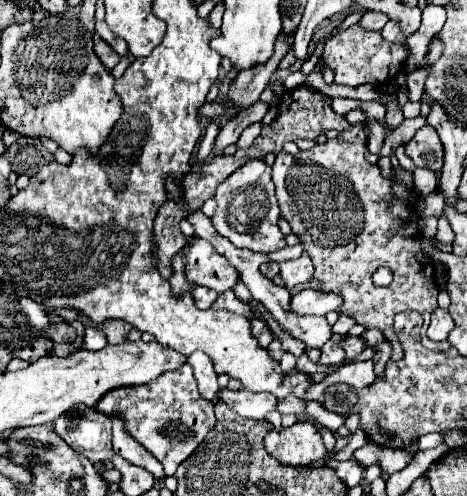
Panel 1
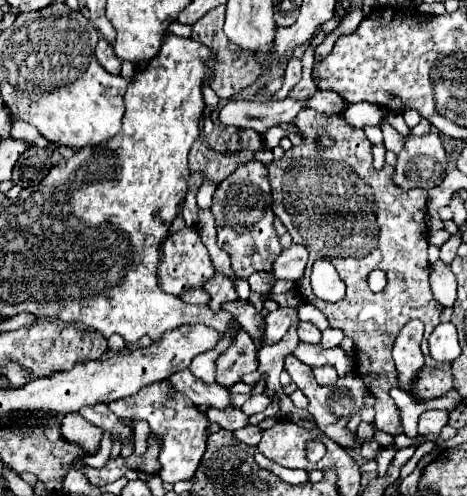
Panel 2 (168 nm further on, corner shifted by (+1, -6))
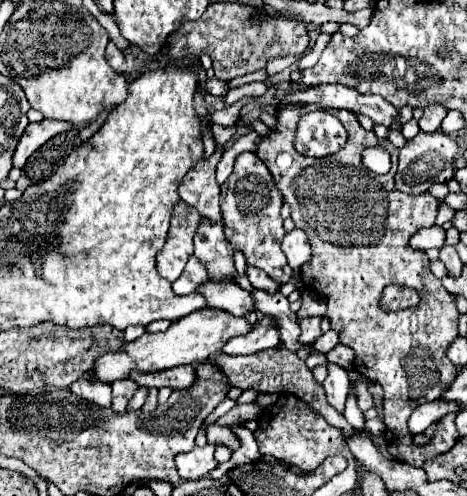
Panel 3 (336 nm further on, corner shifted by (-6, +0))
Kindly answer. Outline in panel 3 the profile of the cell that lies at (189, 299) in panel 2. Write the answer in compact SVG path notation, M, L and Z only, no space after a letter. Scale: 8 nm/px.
M191 256L191 260L187 262L187 268L179 276L179 280L173 282L173 292L175 294L193 294L205 282L207 282L207 272L203 272L203 266L199 264L199 260L195 260L195 256Z

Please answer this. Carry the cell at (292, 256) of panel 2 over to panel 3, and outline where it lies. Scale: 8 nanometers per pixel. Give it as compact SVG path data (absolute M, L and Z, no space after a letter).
M299 228L285 234L283 238L283 254L287 256L289 266L297 272L307 260L311 260L311 246L307 240L307 234Z

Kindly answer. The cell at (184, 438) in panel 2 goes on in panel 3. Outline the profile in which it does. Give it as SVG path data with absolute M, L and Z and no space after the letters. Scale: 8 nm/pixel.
M195 446L191 452L181 452L175 458L179 476L183 480L197 480L197 478L205 478L215 466L217 460L213 456L215 448L211 446Z

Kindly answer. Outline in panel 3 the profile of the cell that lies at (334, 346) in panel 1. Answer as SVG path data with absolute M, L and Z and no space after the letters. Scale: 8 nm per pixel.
M333 362L327 364L327 370L329 370L329 374L327 374L325 382L323 382L327 400L329 400L329 404L331 404L335 410L343 412L345 400L347 400L347 396L349 396L349 388L351 388L349 376L347 376L347 372L345 372L339 364L333 364Z

